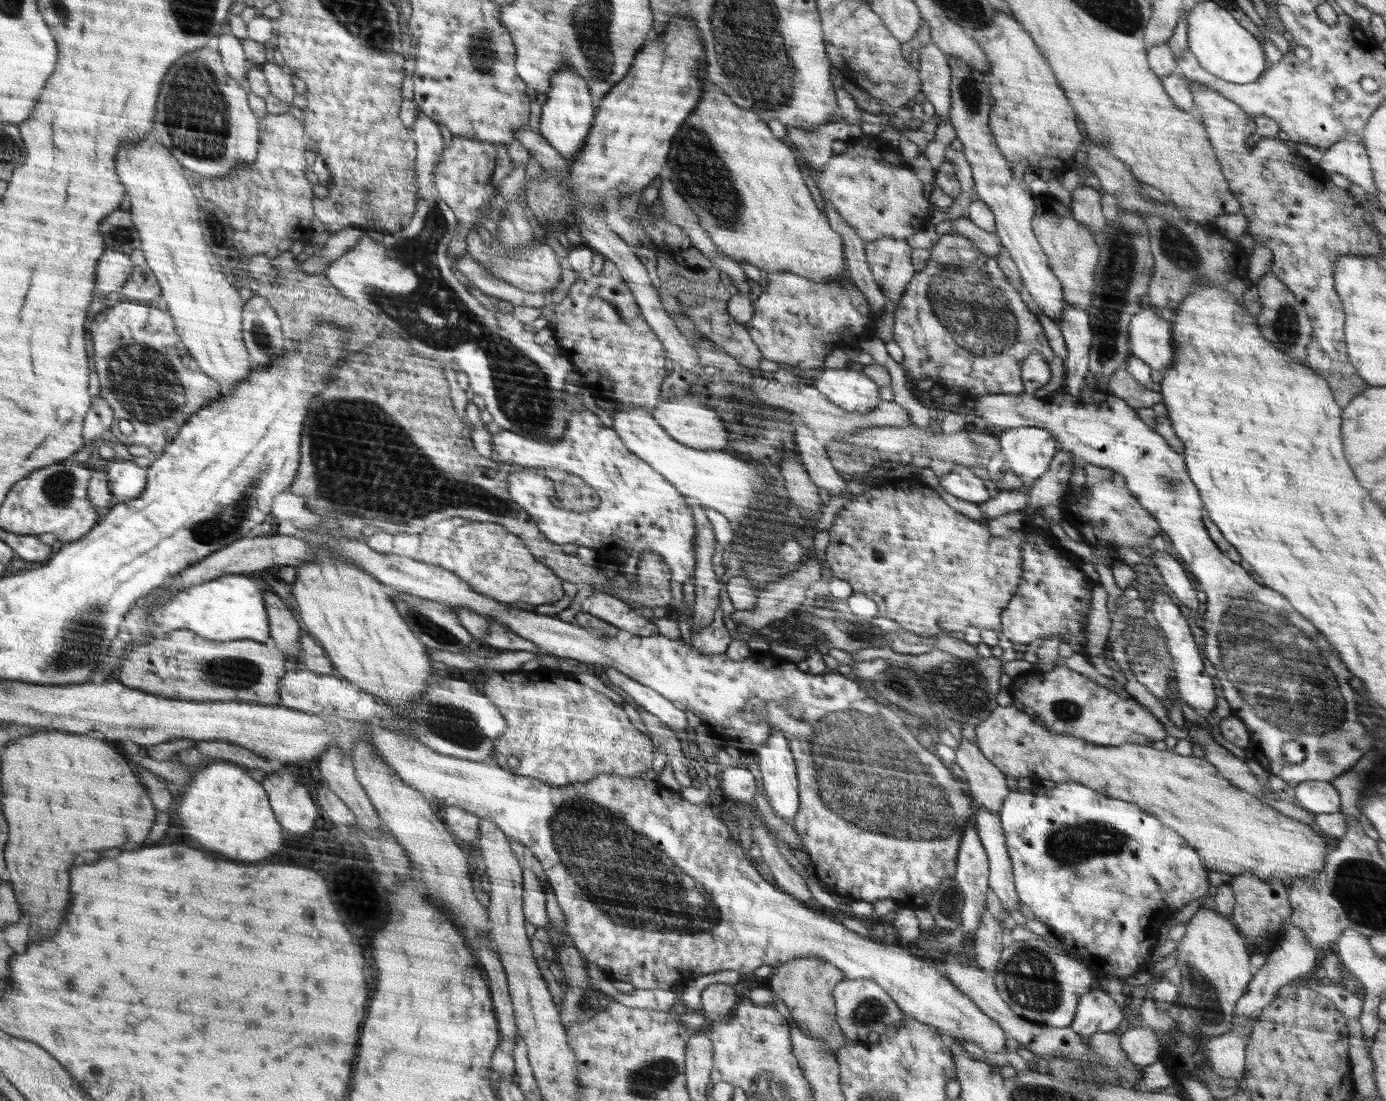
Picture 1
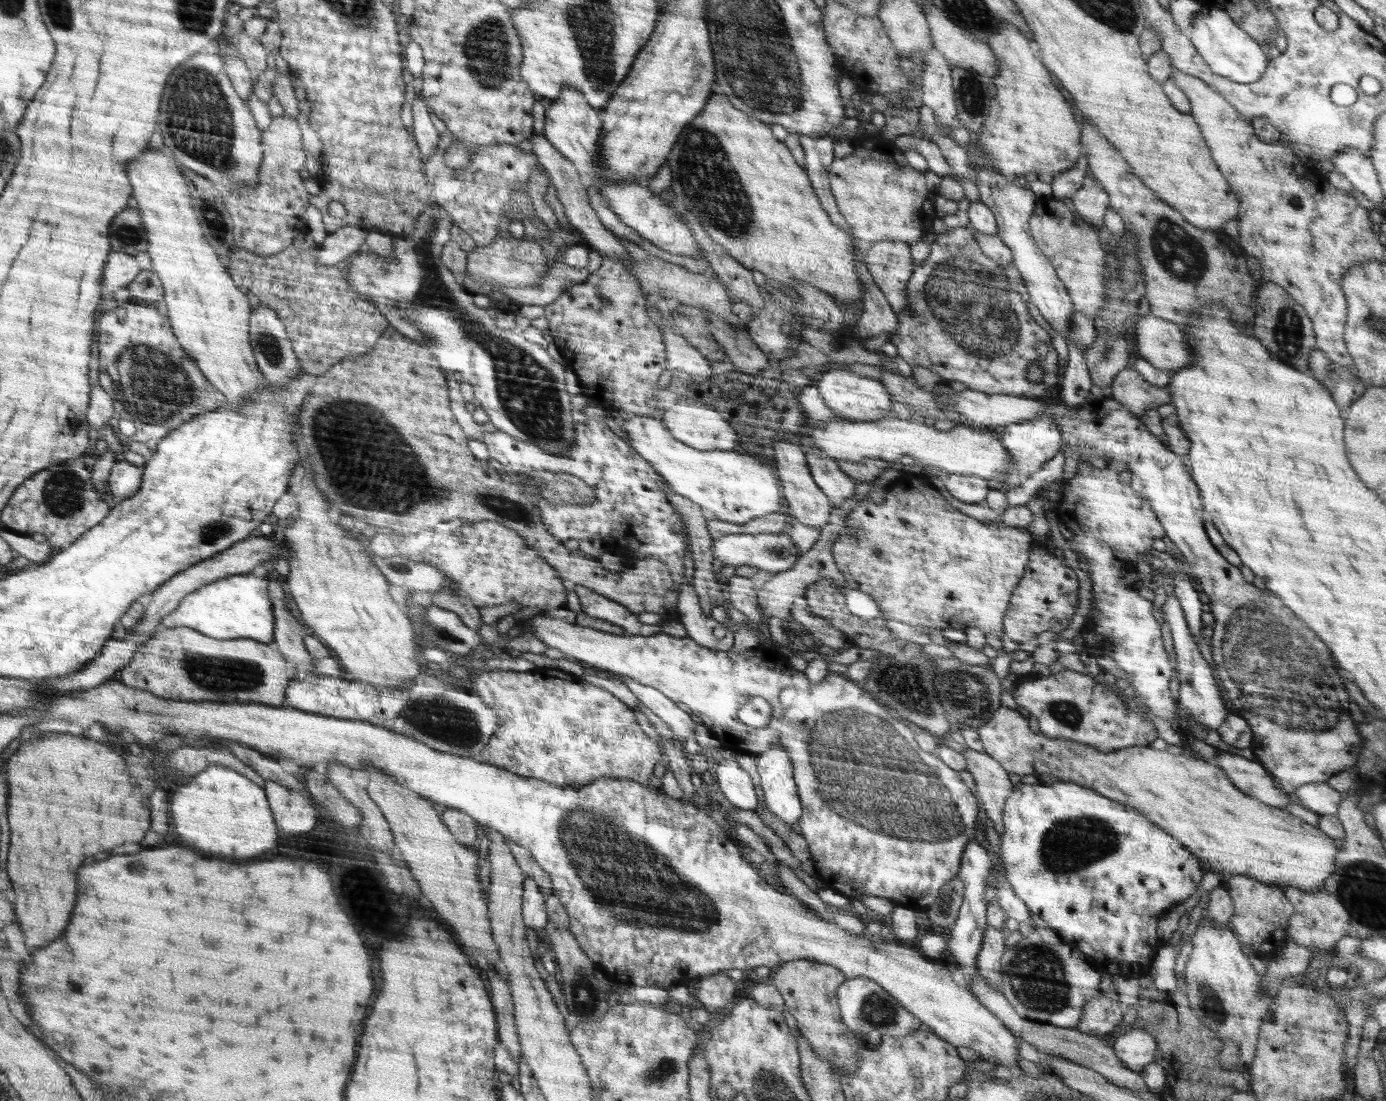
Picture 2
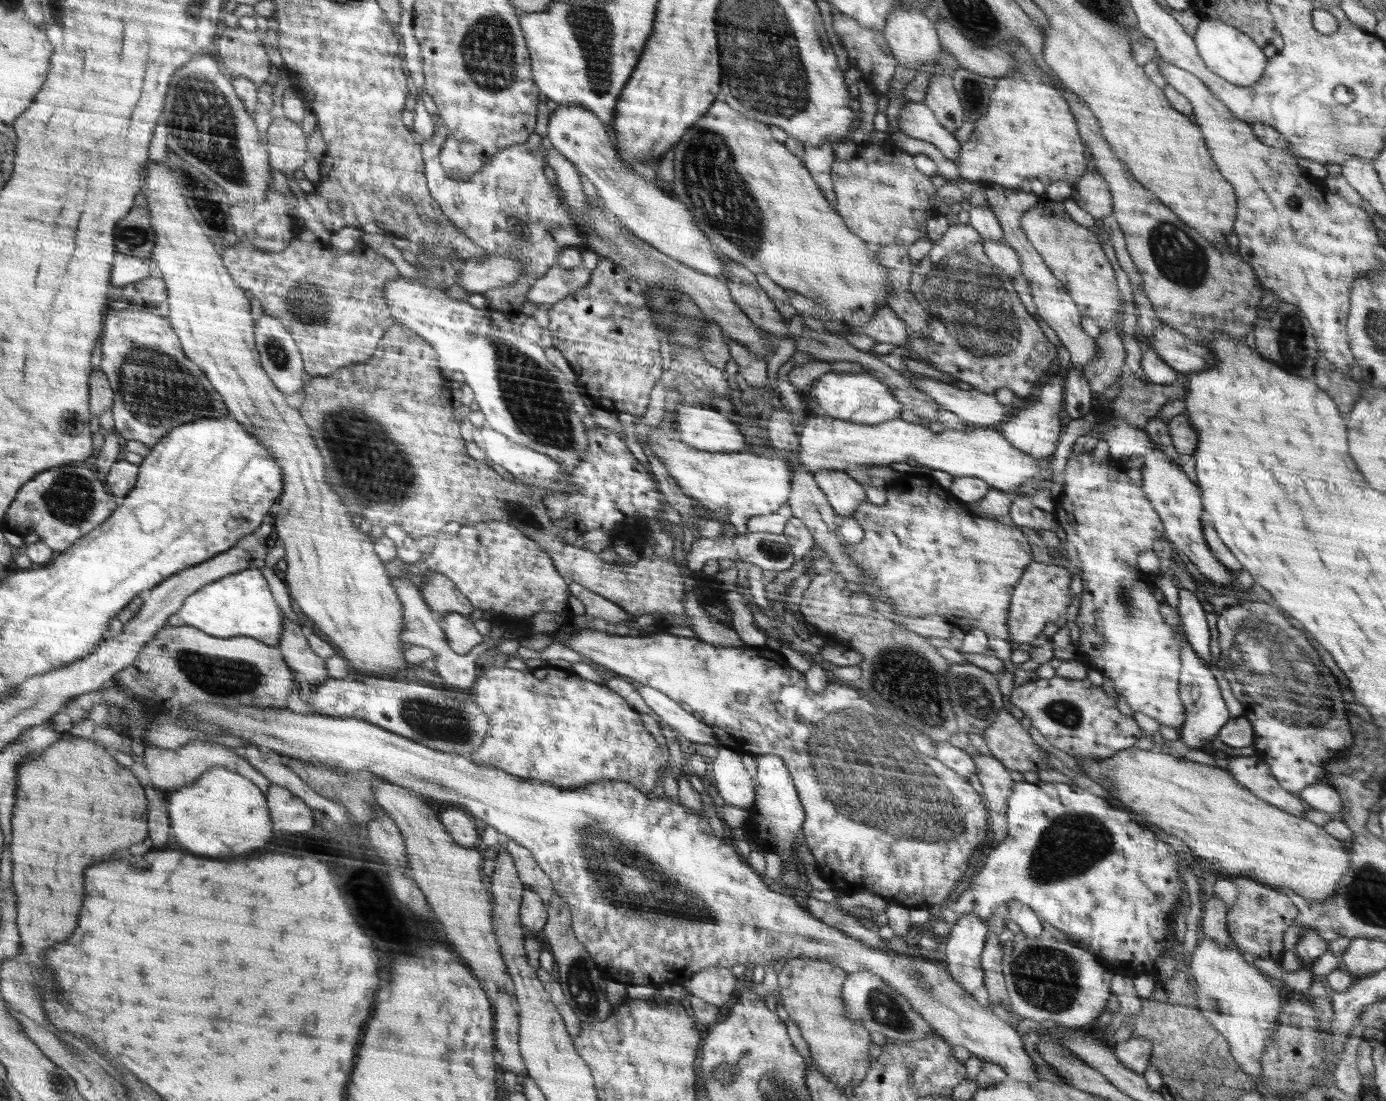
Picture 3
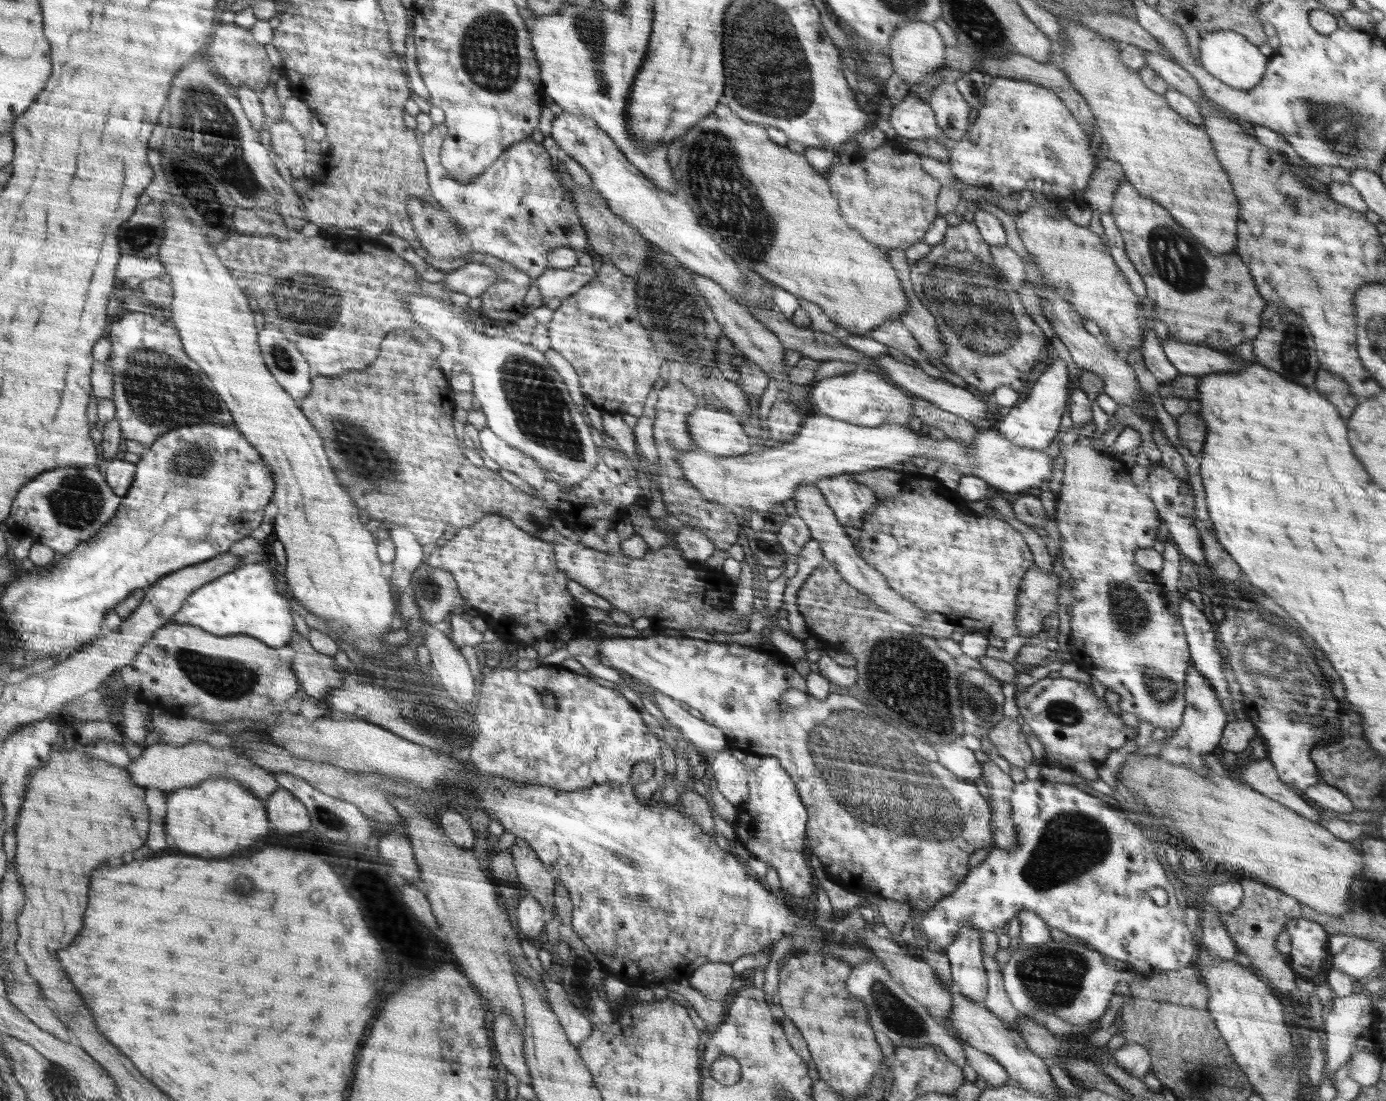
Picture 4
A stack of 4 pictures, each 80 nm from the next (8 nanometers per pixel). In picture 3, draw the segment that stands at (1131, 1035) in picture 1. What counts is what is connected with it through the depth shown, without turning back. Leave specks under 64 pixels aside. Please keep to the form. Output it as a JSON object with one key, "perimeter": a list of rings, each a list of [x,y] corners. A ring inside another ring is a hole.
{"perimeter":[[[1130,1037],[1126,1041],[1119,1042],[1112,1049],[1117,1059],[1134,1072],[1142,1074],[1152,1063],[1153,1044],[1146,1037]]]}

